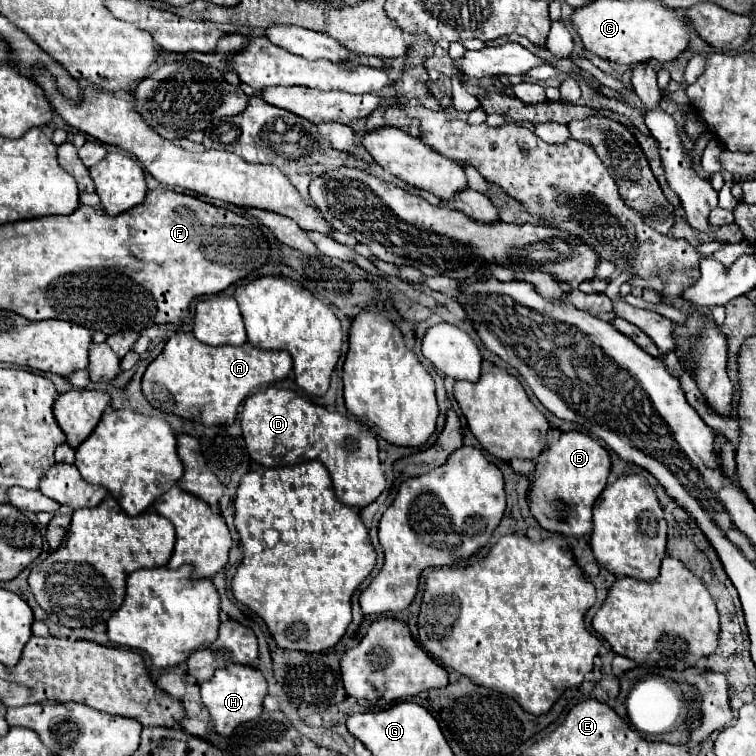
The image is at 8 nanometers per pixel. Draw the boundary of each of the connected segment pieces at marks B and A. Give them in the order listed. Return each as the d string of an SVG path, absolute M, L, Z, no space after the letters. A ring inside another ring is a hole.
M567 431L561 439L549 445L537 459L537 467L529 489L529 509L539 525L567 537L583 537L593 529L591 507L607 485L611 459L607 449L579 431Z
M179 331L169 337L163 351L149 363L143 375L143 395L163 413L191 417L189 407L197 405L203 425L231 425L241 401L253 389L285 379L291 367L293 359L287 351L263 351L249 343L239 347L209 347L193 333Z

